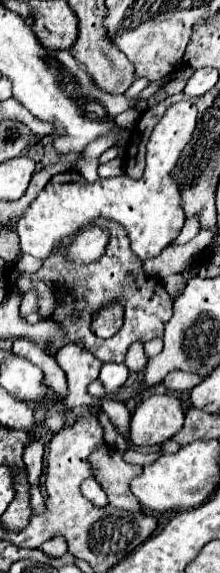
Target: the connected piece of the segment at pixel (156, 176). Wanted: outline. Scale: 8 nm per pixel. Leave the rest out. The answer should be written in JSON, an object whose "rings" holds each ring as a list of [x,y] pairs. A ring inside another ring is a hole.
{"rings":[[[178,102],[166,110],[146,146],[146,166],[144,176],[140,180],[116,176],[98,178],[94,184],[88,184],[78,172],[64,172],[52,176],[34,200],[34,204],[28,206],[24,218],[16,224],[20,250],[46,260],[52,252],[58,250],[58,244],[64,240],[64,236],[78,234],[68,248],[68,260],[98,260],[102,256],[102,250],[106,248],[108,234],[98,226],[86,228],[86,224],[92,224],[94,218],[108,218],[126,228],[132,252],[138,258],[146,260],[158,256],[180,234],[184,226],[178,184],[172,180],[170,172],[178,162],[178,154],[184,150],[186,142],[190,140],[190,134],[194,132],[196,114],[198,112],[194,110],[192,102]]]}

